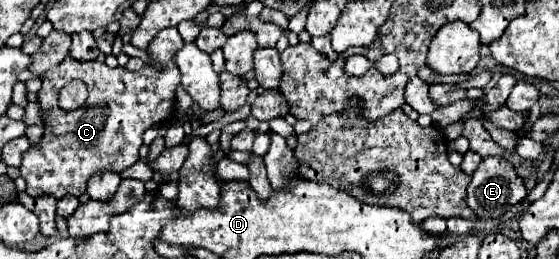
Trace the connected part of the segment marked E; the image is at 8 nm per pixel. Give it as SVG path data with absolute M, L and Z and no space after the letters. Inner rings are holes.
M502 157L482 159L478 169L472 173L468 185L468 207L476 213L478 219L500 219L512 205L520 203L526 197L524 181L512 171L512 165Z

